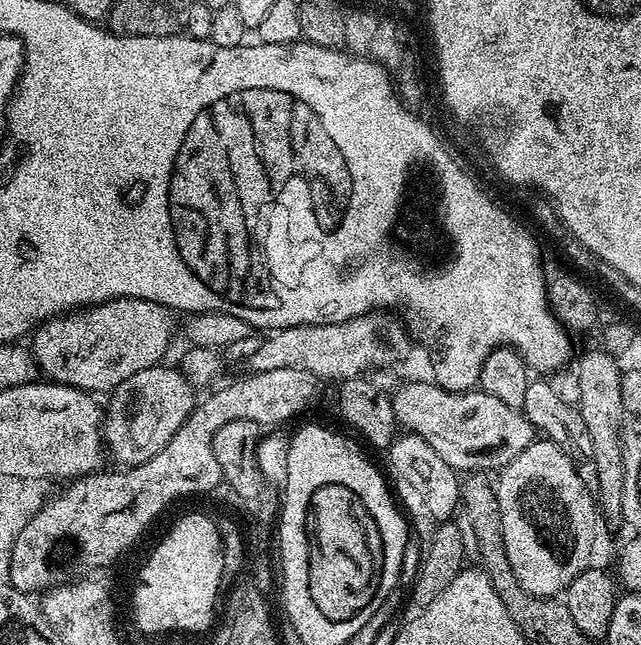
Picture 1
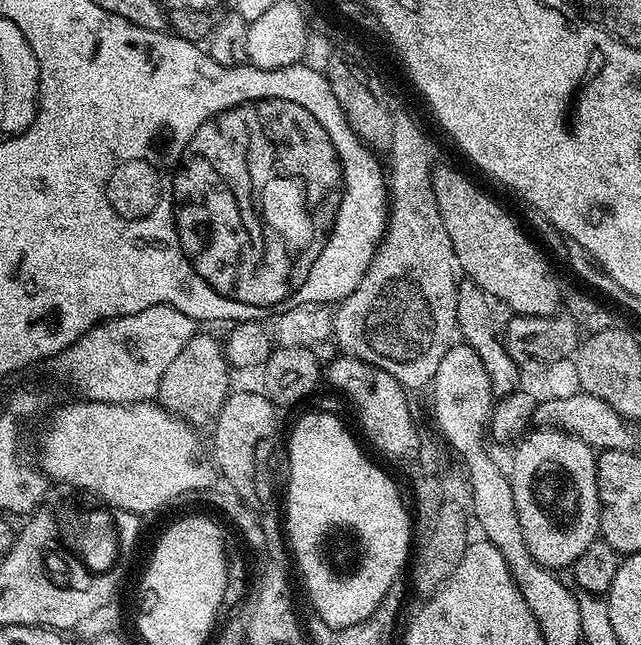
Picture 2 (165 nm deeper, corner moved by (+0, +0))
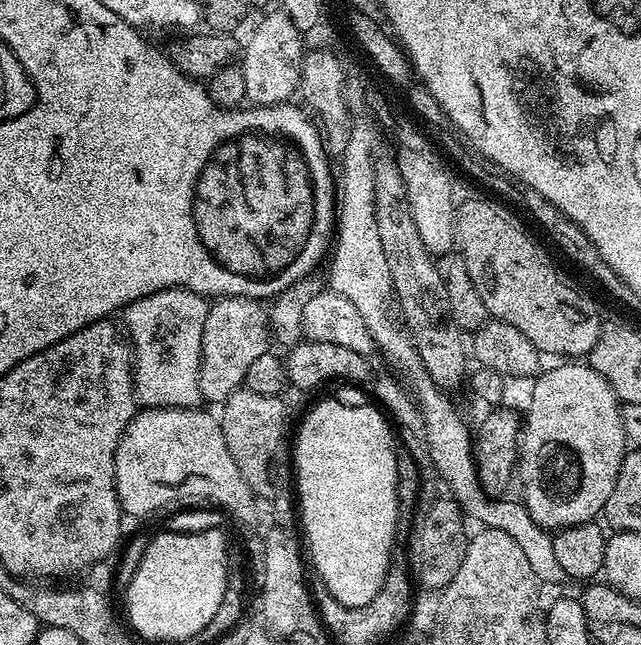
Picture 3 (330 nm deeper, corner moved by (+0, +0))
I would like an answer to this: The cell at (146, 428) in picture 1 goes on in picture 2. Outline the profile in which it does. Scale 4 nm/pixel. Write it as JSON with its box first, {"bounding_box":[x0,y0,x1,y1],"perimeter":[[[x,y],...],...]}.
{"bounding_box":[158,332,233,426],"perimeter":[[[203,332],[190,338],[182,354],[178,354],[178,358],[174,358],[174,362],[166,370],[166,374],[162,374],[158,393],[161,408],[178,414],[180,419],[188,421],[193,426],[201,426],[200,424],[206,423],[207,420],[208,423],[215,421],[233,387],[233,373],[230,371],[223,343],[219,339],[216,341],[210,333]]]}

